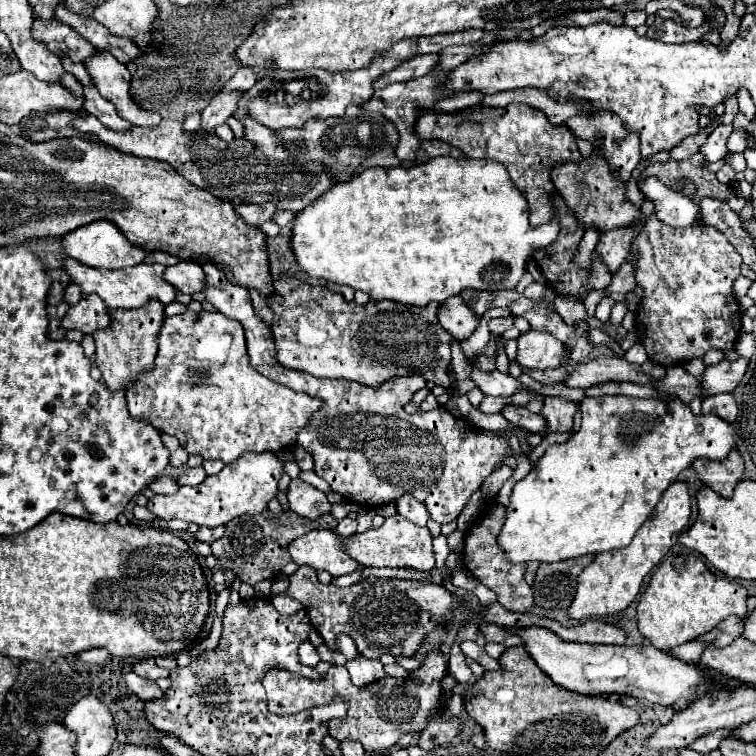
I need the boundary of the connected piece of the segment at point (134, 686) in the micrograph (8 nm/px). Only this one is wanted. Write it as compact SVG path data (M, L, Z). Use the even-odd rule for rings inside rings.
M128 673L126 675L126 683L128 683L128 689L134 691L142 701L154 701L154 699L162 699L164 697L162 689L154 681L142 679L136 673Z

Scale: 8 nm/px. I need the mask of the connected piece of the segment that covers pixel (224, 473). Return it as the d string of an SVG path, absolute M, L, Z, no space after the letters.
M244 453L244 457L228 463L220 473L208 475L200 485L180 487L174 495L154 495L146 507L166 521L182 519L196 525L218 527L244 513L262 513L268 501L276 497L282 473L282 461L274 453Z

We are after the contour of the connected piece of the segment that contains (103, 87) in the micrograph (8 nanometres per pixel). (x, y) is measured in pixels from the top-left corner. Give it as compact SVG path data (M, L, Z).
M98 49L90 59L84 61L84 67L88 69L100 95L104 95L116 107L120 117L138 127L154 127L162 121L158 113L144 111L132 101L130 71L112 53Z

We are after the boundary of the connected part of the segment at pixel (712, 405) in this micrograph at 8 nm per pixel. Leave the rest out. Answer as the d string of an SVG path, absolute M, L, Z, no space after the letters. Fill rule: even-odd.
M718 393L718 395L706 397L702 401L702 413L704 415L712 413L712 415L728 421L728 423L734 423L736 413L738 413L738 405L730 393Z

